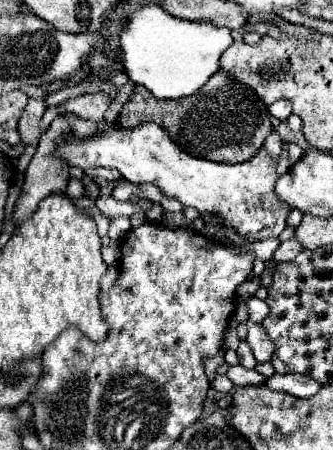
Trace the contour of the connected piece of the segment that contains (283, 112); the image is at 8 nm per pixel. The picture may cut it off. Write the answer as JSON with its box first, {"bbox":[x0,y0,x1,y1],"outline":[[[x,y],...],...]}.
{"bbox":[268,100,292,120],"outline":[[[276,100],[272,106],[268,106],[270,114],[278,120],[286,120],[292,114],[292,104],[288,100]]]}

